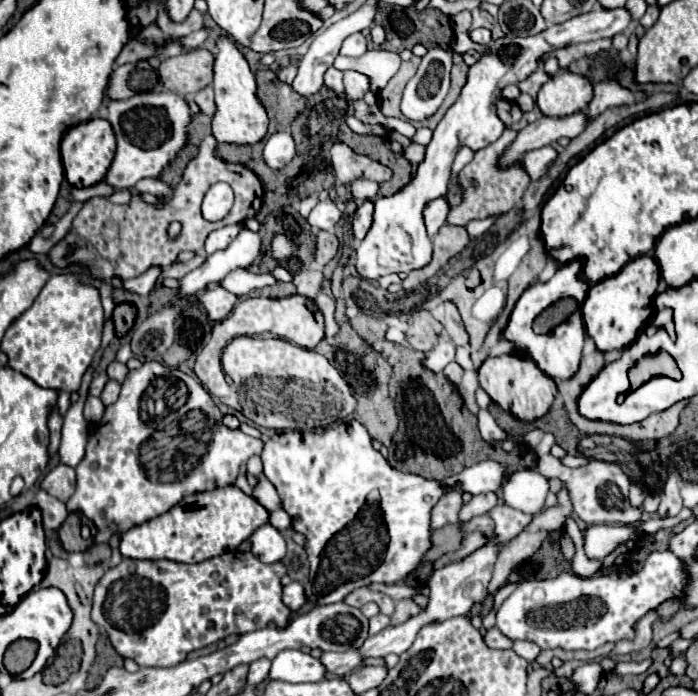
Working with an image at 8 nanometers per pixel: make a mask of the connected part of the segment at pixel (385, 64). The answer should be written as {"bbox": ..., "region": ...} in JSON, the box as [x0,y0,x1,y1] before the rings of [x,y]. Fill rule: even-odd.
{"bbox":[334,51,400,95],"region":[[[370,51],[370,61],[354,61],[350,57],[338,55],[334,67],[340,71],[358,71],[366,75],[370,81],[370,91],[378,95],[380,89],[384,89],[384,85],[398,71],[400,57],[390,51]]]}

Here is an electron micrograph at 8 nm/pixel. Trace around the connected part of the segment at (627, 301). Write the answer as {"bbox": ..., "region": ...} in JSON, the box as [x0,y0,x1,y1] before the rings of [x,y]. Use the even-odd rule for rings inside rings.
{"bbox":[580,255,660,353],"region":[[[644,255],[624,265],[620,273],[590,285],[580,311],[582,311],[582,319],[586,325],[586,335],[594,339],[596,347],[602,353],[624,349],[636,339],[638,331],[650,319],[650,305],[656,295],[658,281],[660,281],[660,273],[658,273],[656,261]]]}

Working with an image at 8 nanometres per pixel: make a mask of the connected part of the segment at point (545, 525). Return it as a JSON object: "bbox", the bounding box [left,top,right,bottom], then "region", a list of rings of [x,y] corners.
{"bbox":[488,485,572,595],"region":[[[564,485],[558,491],[558,505],[550,507],[544,513],[538,513],[534,521],[514,541],[500,549],[494,563],[492,581],[488,585],[488,595],[494,595],[508,581],[508,575],[542,547],[552,529],[562,529],[568,517],[572,517],[572,501],[568,497],[568,487]]]}

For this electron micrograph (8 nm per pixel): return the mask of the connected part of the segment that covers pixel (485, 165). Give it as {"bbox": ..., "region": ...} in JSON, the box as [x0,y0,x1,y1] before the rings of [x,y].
{"bbox":[446,129,530,227],"region":[[[506,129],[496,143],[492,143],[492,145],[488,145],[484,149],[478,149],[476,155],[474,155],[474,159],[458,173],[458,177],[456,177],[454,183],[462,187],[462,203],[458,207],[450,209],[448,219],[446,219],[450,225],[466,227],[466,223],[472,221],[472,219],[500,217],[500,215],[508,213],[510,209],[514,209],[520,203],[520,197],[522,197],[524,189],[530,183],[530,177],[524,171],[522,161],[518,159],[518,161],[514,161],[508,167],[500,165],[500,157],[506,153],[508,145],[512,145],[512,141],[516,139],[516,135],[518,135],[518,131]]]}

